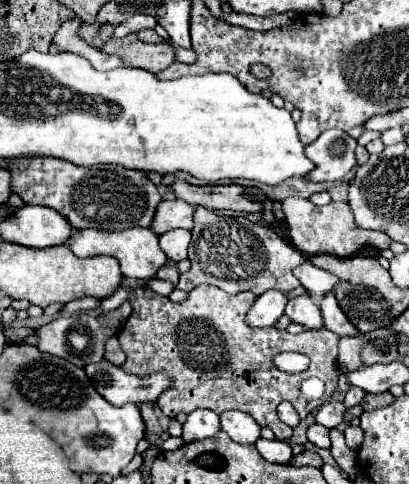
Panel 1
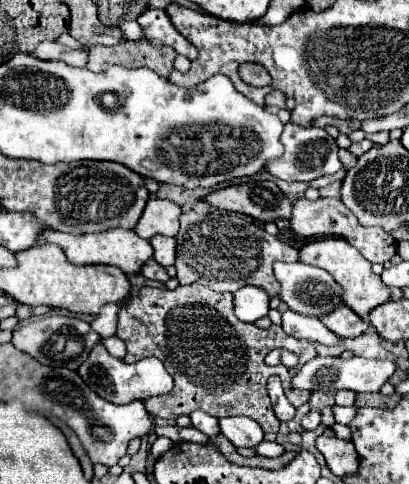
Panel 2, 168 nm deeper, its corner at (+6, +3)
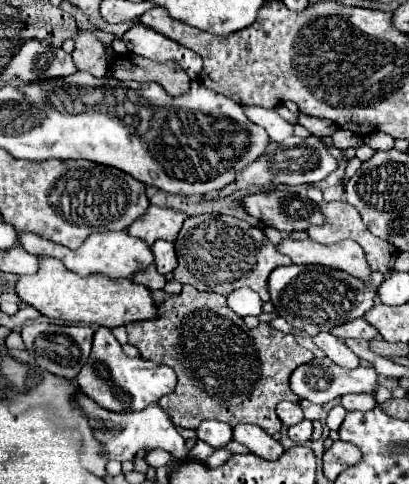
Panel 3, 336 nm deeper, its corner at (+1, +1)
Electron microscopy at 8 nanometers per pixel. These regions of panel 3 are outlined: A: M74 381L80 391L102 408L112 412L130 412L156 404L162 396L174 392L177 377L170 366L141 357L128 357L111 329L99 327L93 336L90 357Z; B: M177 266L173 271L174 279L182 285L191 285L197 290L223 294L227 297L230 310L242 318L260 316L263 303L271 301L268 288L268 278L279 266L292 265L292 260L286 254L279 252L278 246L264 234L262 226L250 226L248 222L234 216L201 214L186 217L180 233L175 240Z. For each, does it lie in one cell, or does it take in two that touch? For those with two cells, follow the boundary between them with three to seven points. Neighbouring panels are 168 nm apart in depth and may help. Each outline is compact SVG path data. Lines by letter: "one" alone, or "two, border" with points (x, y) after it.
A: one
B: two, border (227, 297), (234, 289), (250, 287), (259, 295), (263, 302)

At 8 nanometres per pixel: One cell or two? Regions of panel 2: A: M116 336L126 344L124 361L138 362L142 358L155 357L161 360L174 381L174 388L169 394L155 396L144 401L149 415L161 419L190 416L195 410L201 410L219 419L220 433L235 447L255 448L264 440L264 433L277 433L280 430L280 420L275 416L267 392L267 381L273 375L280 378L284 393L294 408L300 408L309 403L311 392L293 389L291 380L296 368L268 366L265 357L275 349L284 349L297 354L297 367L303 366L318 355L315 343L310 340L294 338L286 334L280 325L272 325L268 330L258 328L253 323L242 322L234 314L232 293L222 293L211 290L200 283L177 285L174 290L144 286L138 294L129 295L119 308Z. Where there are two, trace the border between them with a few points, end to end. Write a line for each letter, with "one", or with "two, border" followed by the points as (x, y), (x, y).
A: two, border (219, 419), (231, 415), (247, 415), (260, 425), (263, 433)

